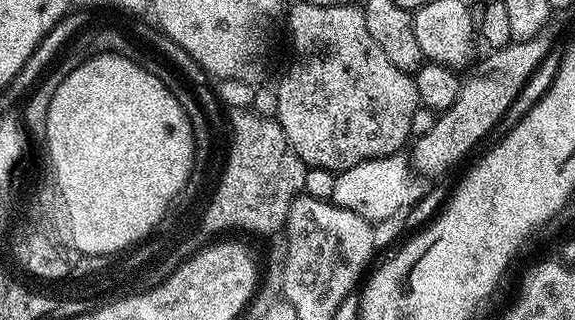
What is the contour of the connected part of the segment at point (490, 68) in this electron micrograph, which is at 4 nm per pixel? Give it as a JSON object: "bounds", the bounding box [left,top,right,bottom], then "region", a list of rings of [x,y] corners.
{"bounds":[413,30,551,178],"region":[[[544,30],[528,40],[512,42],[503,48],[494,49],[490,53],[491,57],[480,66],[479,73],[463,80],[463,89],[457,94],[457,102],[453,102],[453,106],[449,106],[443,112],[438,113],[433,130],[420,135],[414,141],[414,144],[416,144],[413,162],[420,173],[426,174],[428,177],[430,177],[429,175],[437,176],[433,178],[442,177],[439,176],[442,172],[447,172],[454,164],[461,163],[494,130],[495,123],[510,110],[511,103],[522,94],[523,87],[527,84],[527,79],[538,70],[539,63],[546,58],[547,51],[551,48],[551,36],[549,33],[550,31]]]}

